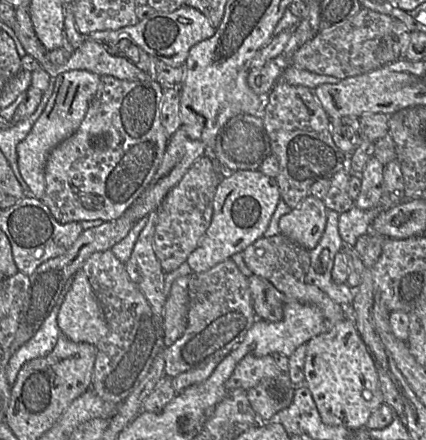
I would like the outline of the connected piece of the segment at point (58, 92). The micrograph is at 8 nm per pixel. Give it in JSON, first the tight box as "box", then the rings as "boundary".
{"box":[16,70,100,200],"boundary":[[[85,70],[51,77],[48,89],[53,87],[53,94],[30,133],[16,148],[19,171],[36,199],[41,200],[45,193],[45,166],[50,152],[79,128],[96,94],[100,78]]]}

